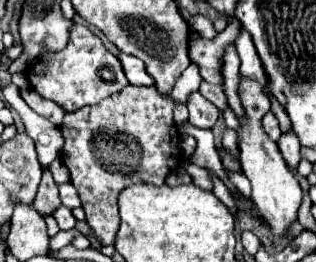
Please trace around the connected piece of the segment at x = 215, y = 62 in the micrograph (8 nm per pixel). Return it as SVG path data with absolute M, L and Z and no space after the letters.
M231 18L227 28L223 32L219 32L219 36L215 40L205 40L205 38L191 40L189 56L191 56L191 62L199 66L199 74L205 82L221 84L221 80L223 80L221 78L223 50L227 44L235 42L239 28L241 28L241 22L237 22L237 18Z

